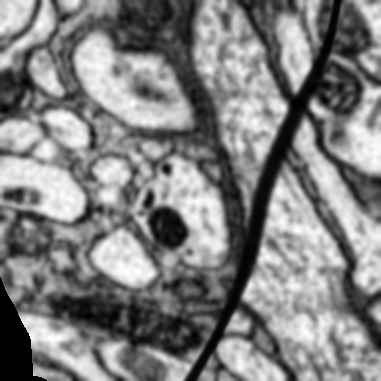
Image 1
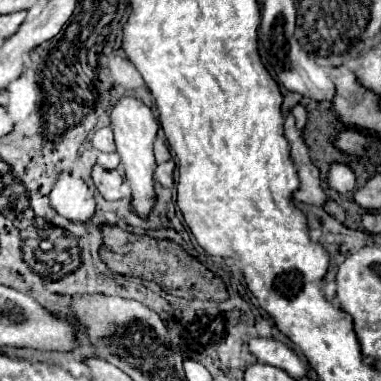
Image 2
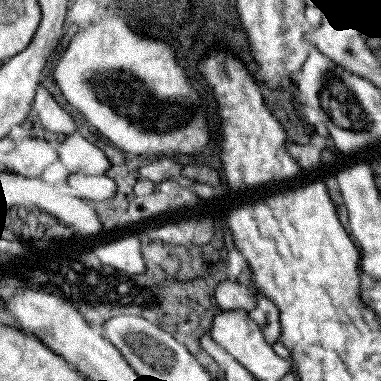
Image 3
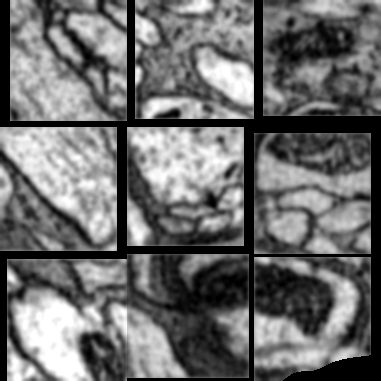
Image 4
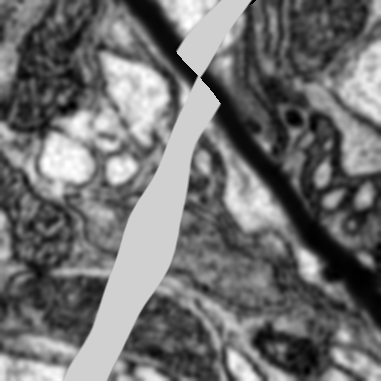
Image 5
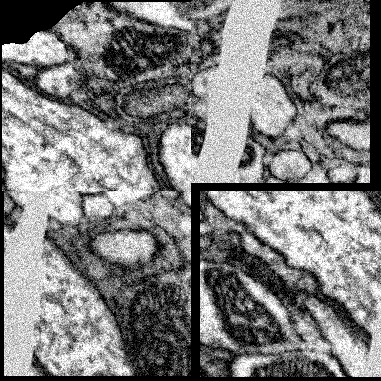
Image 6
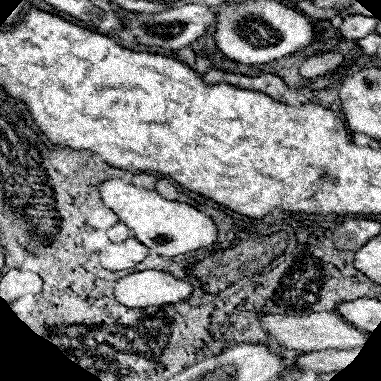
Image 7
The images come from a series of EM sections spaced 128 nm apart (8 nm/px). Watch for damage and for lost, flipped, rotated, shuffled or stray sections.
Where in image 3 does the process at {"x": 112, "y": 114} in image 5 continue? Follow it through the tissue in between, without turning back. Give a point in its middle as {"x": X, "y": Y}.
{"x": 157, "y": 172}

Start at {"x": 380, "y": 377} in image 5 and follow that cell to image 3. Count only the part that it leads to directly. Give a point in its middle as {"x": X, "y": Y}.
{"x": 230, "y": 296}

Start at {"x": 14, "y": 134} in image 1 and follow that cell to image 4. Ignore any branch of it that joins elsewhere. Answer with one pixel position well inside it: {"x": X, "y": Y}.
{"x": 345, "y": 216}

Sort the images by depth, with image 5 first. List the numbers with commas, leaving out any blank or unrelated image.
5, 2, 7, 6, 1, 3, 4

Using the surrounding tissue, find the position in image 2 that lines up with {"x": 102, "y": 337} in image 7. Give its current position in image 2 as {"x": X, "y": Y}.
{"x": 22, "y": 217}

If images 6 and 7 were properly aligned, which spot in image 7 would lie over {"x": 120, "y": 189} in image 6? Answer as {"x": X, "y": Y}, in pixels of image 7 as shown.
{"x": 246, "y": 162}

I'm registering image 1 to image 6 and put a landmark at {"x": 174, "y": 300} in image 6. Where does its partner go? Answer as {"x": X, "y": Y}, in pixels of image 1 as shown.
{"x": 106, "y": 34}

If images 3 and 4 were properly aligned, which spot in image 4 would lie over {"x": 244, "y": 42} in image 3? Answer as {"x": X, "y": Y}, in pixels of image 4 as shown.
{"x": 177, "y": 356}

